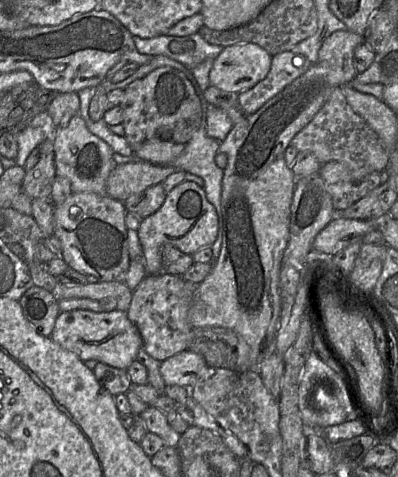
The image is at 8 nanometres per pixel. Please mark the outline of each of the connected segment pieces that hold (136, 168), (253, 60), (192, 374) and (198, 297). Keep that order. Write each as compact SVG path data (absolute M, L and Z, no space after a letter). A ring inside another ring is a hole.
M144 161L117 164L107 179L105 194L124 202L132 195L162 183L177 170L170 165L154 165Z
M255 43L230 45L214 59L209 82L222 91L239 94L263 80L272 56Z
M189 349L164 360L160 364L160 374L166 386L193 387L208 371L205 358Z
M348 29L338 30L329 35L323 42L318 52L318 60L312 64L310 68L302 74L300 77L295 79L292 83L287 85L282 91L268 100L257 112L251 115L245 115L244 118L234 124L231 131L227 135L224 141L220 143L217 153L224 153L227 156L227 165L223 169L223 180L221 190L221 211L223 217L223 232L222 232L222 244L219 253L219 257L215 263L211 263L212 268L207 277L196 286L193 294L192 305L188 311L188 322L193 328L198 327L223 327L234 331L238 336L237 345L237 359L236 365L238 369L234 369L236 372L245 372L253 369L257 369L258 363L261 358L262 350L267 338L270 338L272 333L276 333L278 329L278 323L280 320L280 314L282 309L282 301L280 296L280 270L282 265L282 258L284 251L290 237L290 216L291 216L291 204L293 199L293 193L296 185L296 178L292 171L292 168L285 162L284 153L286 148L291 144L294 136L303 129L321 109L324 103L330 96L331 91L339 86L350 85L349 83L354 79L357 74L356 67L354 65L354 50L361 43L365 42L365 36L352 32Z

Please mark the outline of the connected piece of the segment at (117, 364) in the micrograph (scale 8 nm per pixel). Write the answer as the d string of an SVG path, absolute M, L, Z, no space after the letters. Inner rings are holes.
M115 309L110 312L71 310L60 312L50 338L64 349L75 353L82 361L96 360L111 367L126 370L136 361L143 339L127 312Z

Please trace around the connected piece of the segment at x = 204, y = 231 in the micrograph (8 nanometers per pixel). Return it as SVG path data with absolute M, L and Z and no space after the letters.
M184 180L166 193L163 205L154 214L143 218L137 230L147 275L164 273L161 258L164 245L172 245L184 254L193 255L202 248L211 248L217 238L217 230L217 213L207 200L204 189Z

